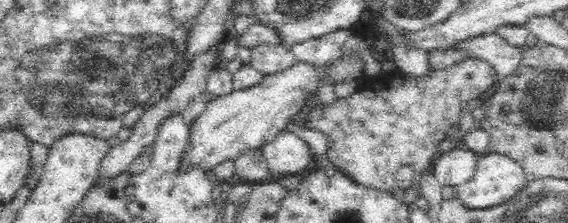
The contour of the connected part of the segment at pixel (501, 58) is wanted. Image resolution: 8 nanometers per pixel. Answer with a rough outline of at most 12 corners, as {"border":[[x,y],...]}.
{"border":[[496,33],[463,42],[467,51],[496,71],[498,82],[513,74],[529,50]]}

